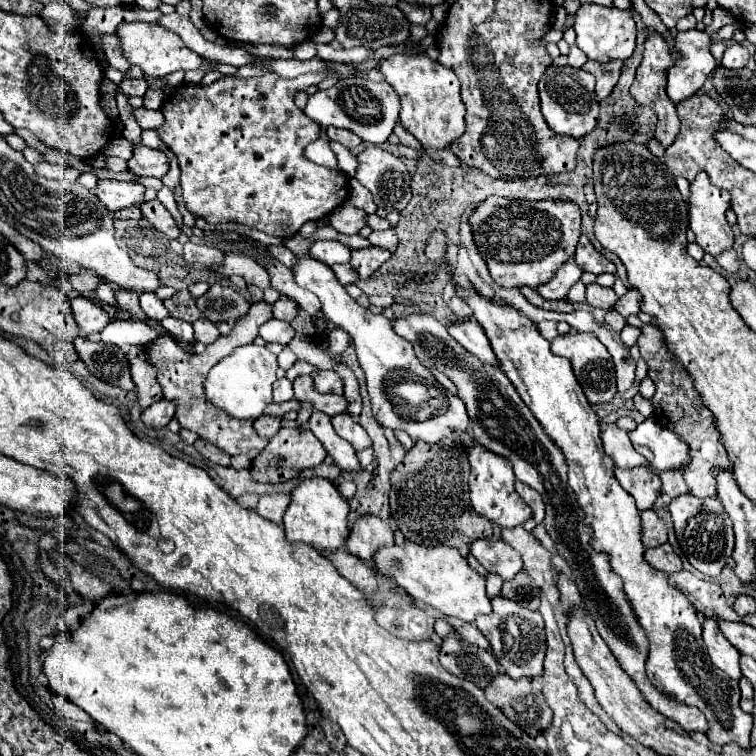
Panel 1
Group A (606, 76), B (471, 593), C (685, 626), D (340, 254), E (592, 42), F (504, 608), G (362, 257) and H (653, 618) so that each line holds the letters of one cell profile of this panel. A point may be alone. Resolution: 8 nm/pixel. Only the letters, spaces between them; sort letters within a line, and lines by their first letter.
A
B
C H
D
E
F
G

